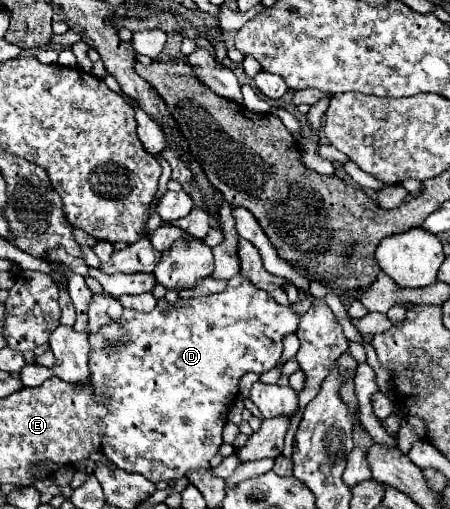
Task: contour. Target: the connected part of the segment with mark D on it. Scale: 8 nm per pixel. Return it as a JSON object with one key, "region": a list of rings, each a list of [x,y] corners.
{"region":[[[240,275],[232,277],[228,281],[226,291],[222,291],[222,293],[212,293],[212,295],[194,297],[194,299],[178,299],[174,305],[168,303],[166,299],[158,299],[156,307],[150,313],[136,313],[132,309],[126,309],[124,317],[120,321],[112,323],[112,325],[104,325],[98,333],[88,335],[88,343],[90,343],[88,357],[90,357],[90,371],[92,371],[92,385],[96,391],[96,401],[104,403],[108,409],[106,417],[102,417],[102,425],[104,425],[102,451],[120,469],[142,473],[152,483],[178,481],[178,479],[186,477],[186,473],[192,469],[210,469],[210,459],[218,453],[218,447],[222,443],[222,429],[224,429],[224,423],[228,417],[228,407],[238,395],[240,377],[248,371],[258,371],[258,373],[270,371],[280,359],[284,335],[294,333],[298,327],[298,321],[300,321],[300,315],[290,305],[276,303],[264,289],[258,289],[256,285],[242,279]]]}

